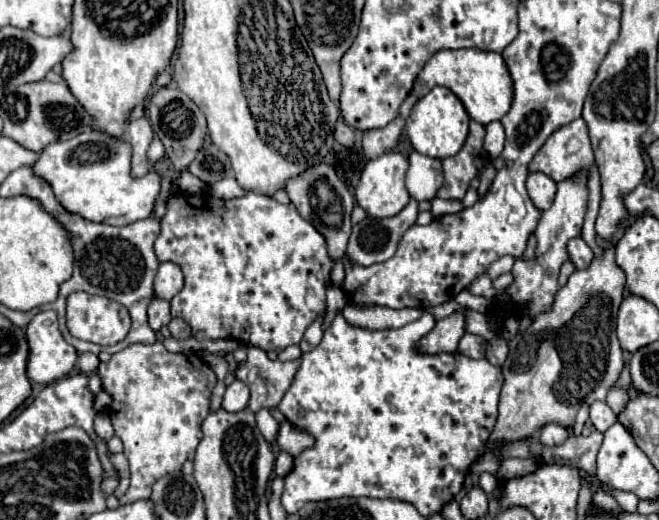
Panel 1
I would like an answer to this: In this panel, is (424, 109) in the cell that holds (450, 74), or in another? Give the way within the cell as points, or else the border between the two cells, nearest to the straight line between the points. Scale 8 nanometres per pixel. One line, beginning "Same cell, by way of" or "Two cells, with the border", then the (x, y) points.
Two cells, with the border (420, 99), (424, 98), (434, 85), (444, 86), (459, 97), (459, 100), (464, 104), (465, 110), (467, 110), (467, 114), (472, 119)

